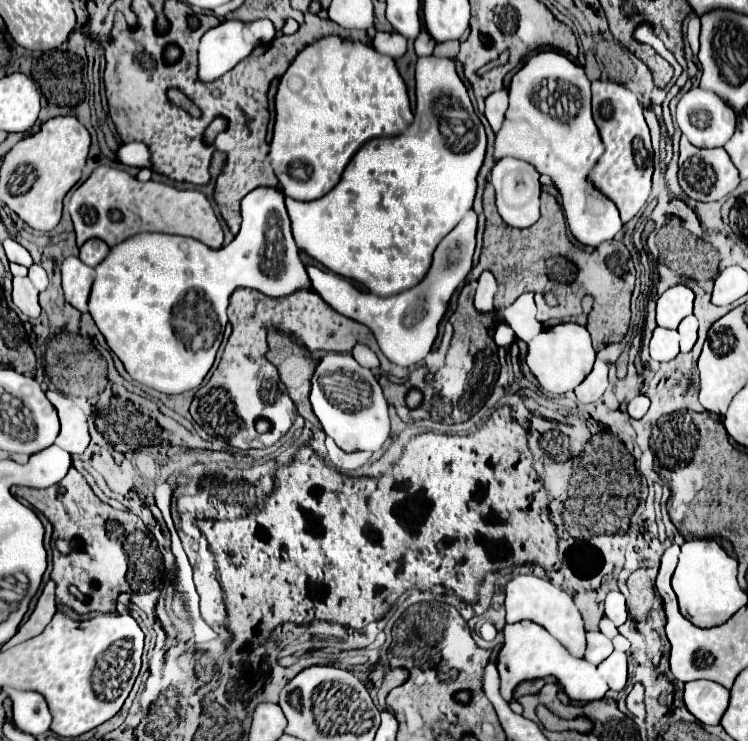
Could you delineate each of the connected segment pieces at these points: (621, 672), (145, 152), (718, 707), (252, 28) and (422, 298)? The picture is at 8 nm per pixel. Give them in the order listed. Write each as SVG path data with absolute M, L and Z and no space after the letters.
M615 635L613 639L613 653L597 665L599 673L603 675L603 679L607 681L609 689L613 691L621 691L627 685L627 649L629 649L629 641L623 635Z
M123 143L117 149L117 159L123 165L137 167L137 169L151 169L149 149L145 143Z
M707 679L685 683L683 701L687 711L703 725L719 725L727 705L729 705L729 691Z
M259 19L253 23L243 21L223 21L217 27L209 29L199 45L199 79L201 81L215 81L217 77L231 71L239 61L251 55L255 45L265 45L273 41L275 27L269 19Z
M469 209L465 217L455 225L455 229L441 239L441 243L437 245L433 253L435 265L441 265L441 267L429 267L425 279L419 285L399 295L377 297L373 293L363 293L355 289L347 279L339 275L331 277L331 273L321 271L313 265L307 265L307 273L309 273L309 279L313 281L313 289L323 297L325 303L329 303L337 313L351 317L353 321L359 321L373 331L383 355L389 361L401 367L415 367L431 351L439 331L439 323L445 317L449 299L455 293L455 289L463 283L467 273L471 271L469 263L475 249L475 231L477 231L477 215L473 209Z

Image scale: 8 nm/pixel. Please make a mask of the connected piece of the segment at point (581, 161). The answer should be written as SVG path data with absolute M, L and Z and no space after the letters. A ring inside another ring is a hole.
M541 51L523 65L521 71L517 71L509 85L509 109L505 113L503 127L495 133L495 159L503 157L515 157L531 163L541 175L549 175L555 183L555 189L561 195L561 209L567 221L569 231L573 237L589 247L597 247L603 241L611 241L619 229L623 227L619 219L619 211L611 199L607 199L601 191L595 189L589 181L589 171L595 167L599 157L603 155L603 141L599 137L597 125L591 117L591 89L589 79L585 77L583 67L569 61L565 55L559 55L557 51ZM543 79L565 79L581 89L581 101L583 107L579 113L569 119L567 123L561 123L559 119L553 119L549 113L539 111L539 107L533 105L531 93L533 85L539 85Z

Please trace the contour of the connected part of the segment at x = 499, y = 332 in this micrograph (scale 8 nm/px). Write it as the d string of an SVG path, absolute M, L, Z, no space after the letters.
M499 323L497 329L495 329L495 335L493 335L493 341L499 345L499 347L509 347L513 341L515 341L515 333L509 325L505 323Z

